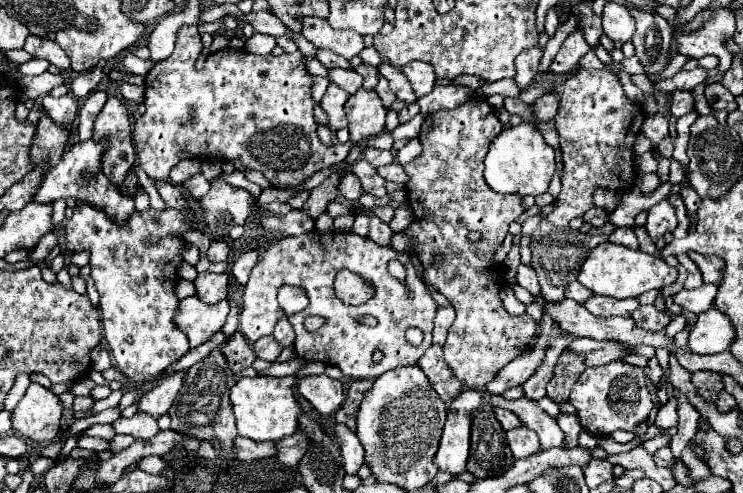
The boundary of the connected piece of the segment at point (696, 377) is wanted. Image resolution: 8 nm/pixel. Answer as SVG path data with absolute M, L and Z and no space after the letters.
M695 372L691 376L691 382L697 386L701 396L711 402L715 402L719 390L723 390L723 382L717 372Z

